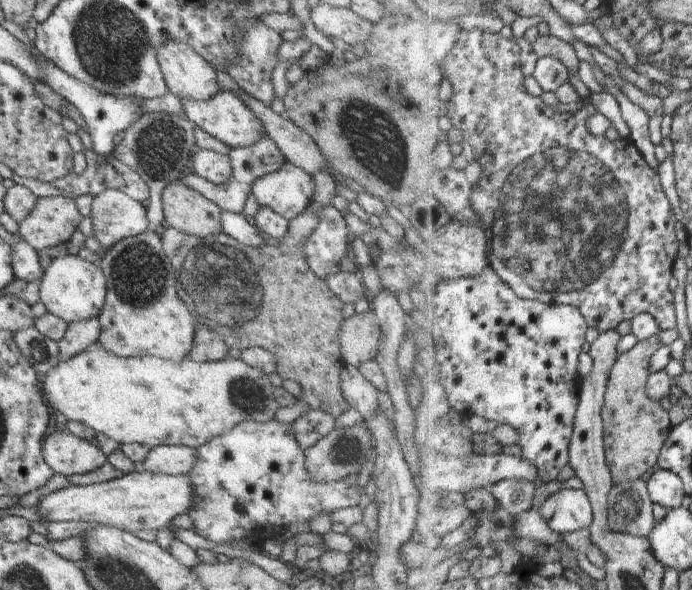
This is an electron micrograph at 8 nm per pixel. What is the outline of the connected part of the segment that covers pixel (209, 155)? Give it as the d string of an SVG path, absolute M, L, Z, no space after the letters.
M201 148L193 154L193 160L192 172L202 176L204 180L209 180L212 184L224 184L232 176L233 168L228 155Z

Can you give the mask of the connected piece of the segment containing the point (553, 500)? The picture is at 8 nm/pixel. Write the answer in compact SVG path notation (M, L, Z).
M563 489L553 494L540 508L548 524L562 534L591 528L595 519L592 501L586 489Z

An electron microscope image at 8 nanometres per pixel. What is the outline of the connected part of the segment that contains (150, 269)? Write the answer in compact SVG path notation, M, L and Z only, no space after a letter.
M148 227L142 234L115 242L97 265L107 282L97 343L119 357L146 354L183 361L193 345L195 315L177 293L177 272L163 249L160 232Z

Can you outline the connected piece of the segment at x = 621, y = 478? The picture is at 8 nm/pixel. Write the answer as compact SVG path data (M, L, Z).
M659 335L640 341L632 350L618 357L610 375L603 417L608 464L616 486L640 480L650 468L658 466L662 449L673 430L670 412L647 391L647 382L653 373L652 358L662 345Z

